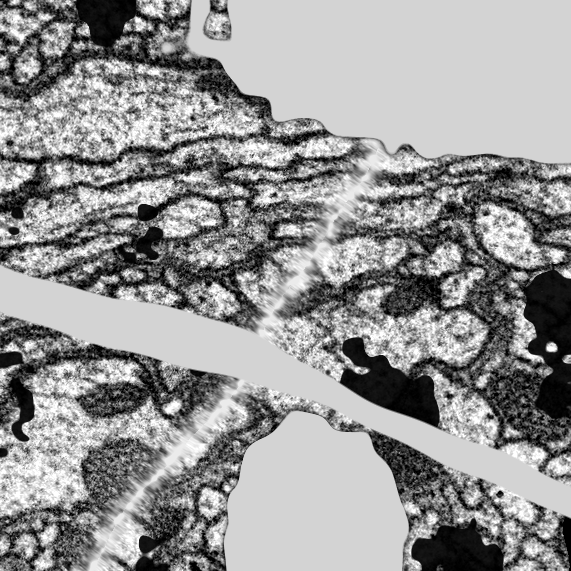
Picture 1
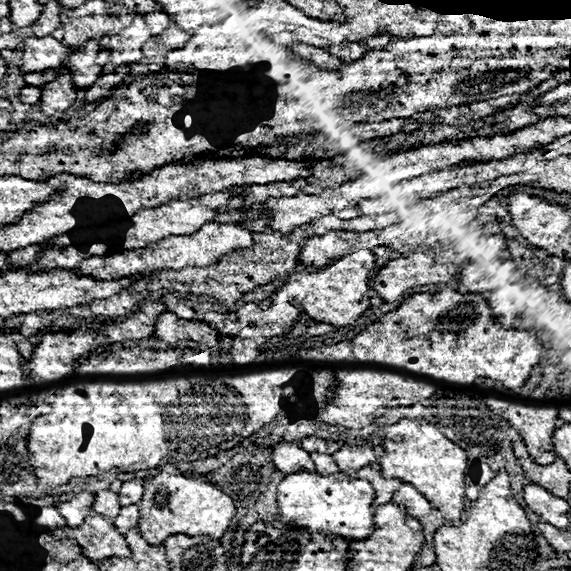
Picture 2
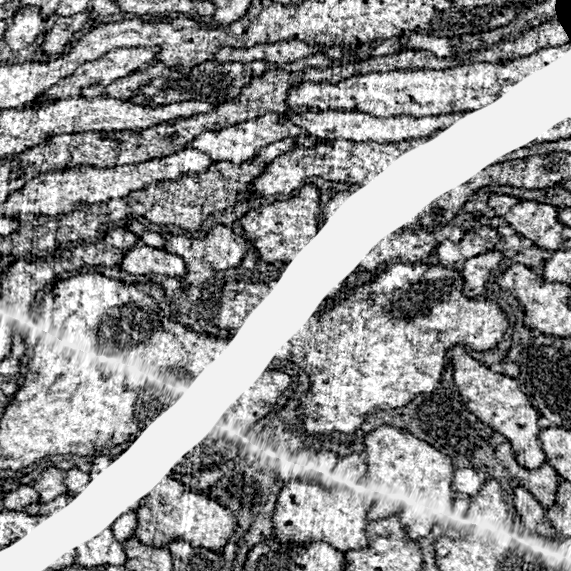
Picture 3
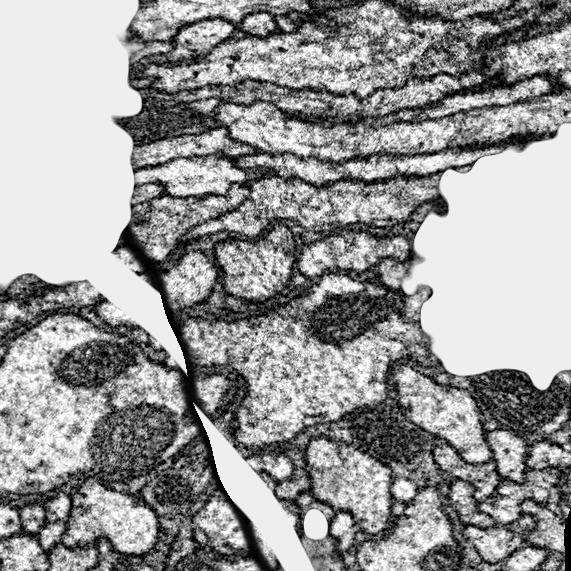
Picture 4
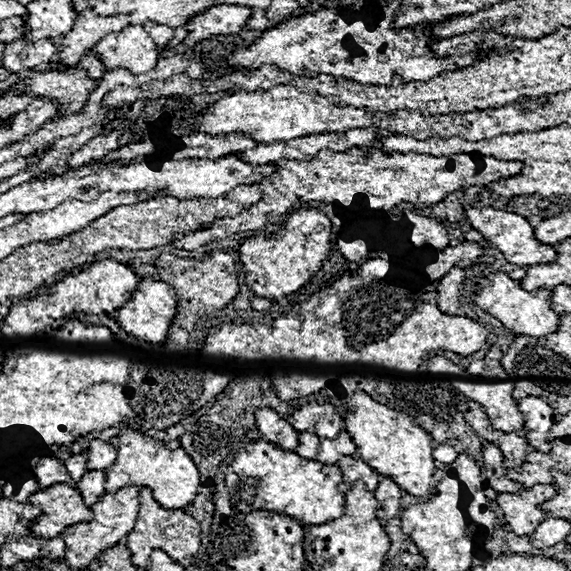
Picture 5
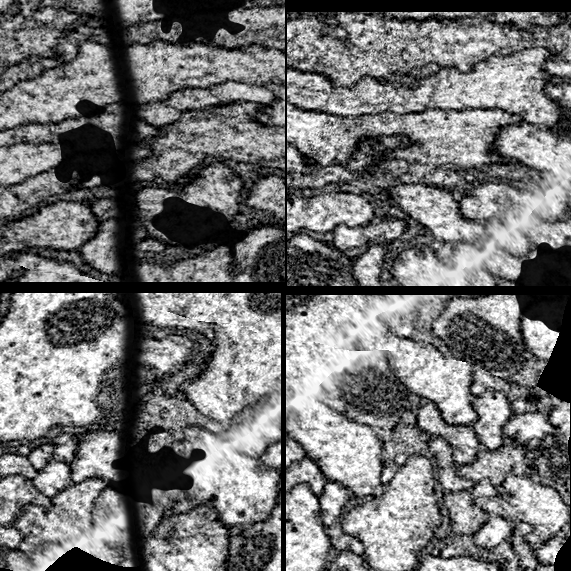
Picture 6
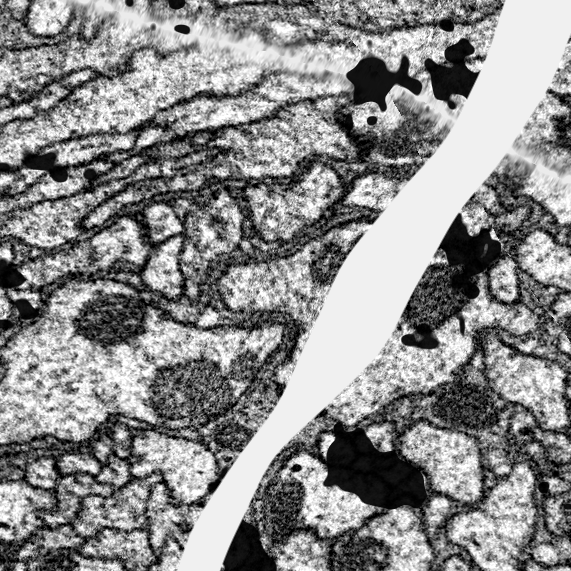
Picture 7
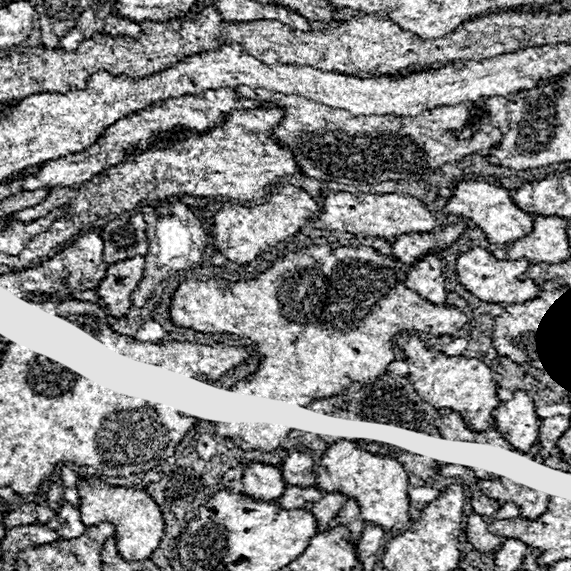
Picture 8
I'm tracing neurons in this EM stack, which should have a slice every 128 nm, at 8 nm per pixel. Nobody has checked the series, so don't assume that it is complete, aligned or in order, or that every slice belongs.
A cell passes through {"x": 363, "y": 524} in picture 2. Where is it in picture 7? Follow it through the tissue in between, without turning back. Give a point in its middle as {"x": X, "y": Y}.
{"x": 306, "y": 495}

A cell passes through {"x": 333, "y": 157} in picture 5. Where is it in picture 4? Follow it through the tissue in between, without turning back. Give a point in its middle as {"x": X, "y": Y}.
{"x": 313, "y": 209}

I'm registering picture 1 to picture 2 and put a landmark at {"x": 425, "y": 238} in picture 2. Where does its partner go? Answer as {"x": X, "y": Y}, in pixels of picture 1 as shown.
{"x": 366, "y": 226}

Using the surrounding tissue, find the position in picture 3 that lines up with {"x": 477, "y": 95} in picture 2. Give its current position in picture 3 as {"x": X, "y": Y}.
{"x": 455, "y": 34}

